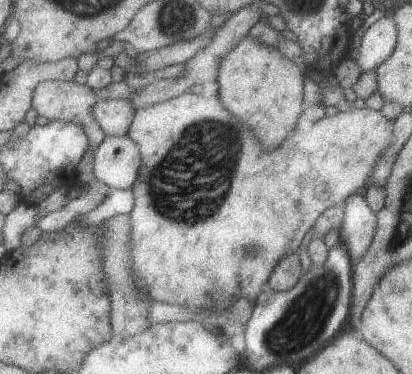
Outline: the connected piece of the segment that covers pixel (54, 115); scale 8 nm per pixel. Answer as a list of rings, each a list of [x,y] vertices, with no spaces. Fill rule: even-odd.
[[[60,80],[43,81],[35,91],[33,107],[51,121],[64,120],[67,122],[79,123],[85,127],[91,139],[91,150],[96,155],[99,147],[104,143],[108,133],[102,127],[102,124],[96,119],[94,106],[98,104],[100,99],[94,93],[94,88],[90,84],[81,84],[78,81],[63,82]]]

